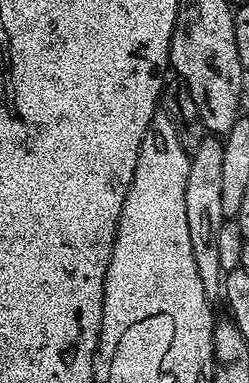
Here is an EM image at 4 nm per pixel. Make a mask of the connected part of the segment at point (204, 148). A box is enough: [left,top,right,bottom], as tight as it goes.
[183,136,227,299]

